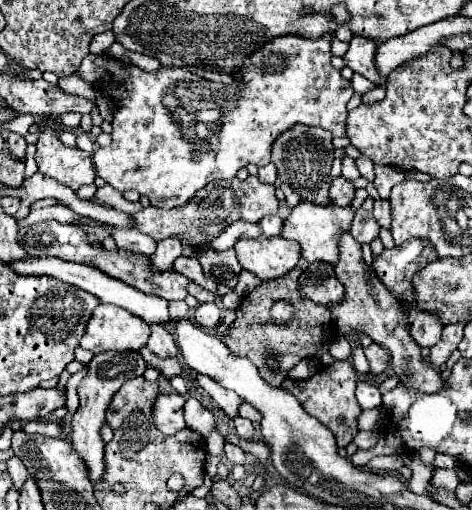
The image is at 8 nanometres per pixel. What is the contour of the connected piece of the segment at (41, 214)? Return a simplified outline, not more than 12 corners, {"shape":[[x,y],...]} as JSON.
{"shape":[[64,205],[30,211],[18,219],[18,227],[56,219],[60,223],[80,223],[76,213]]}

